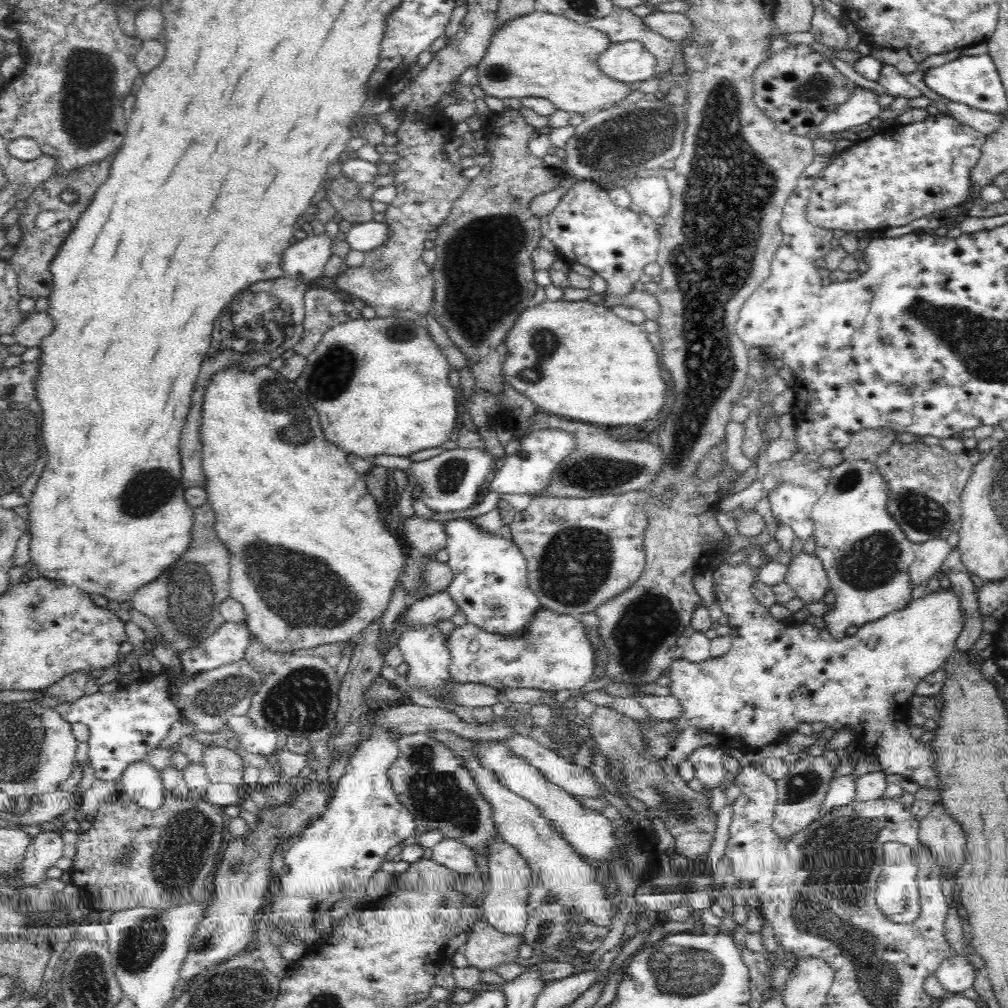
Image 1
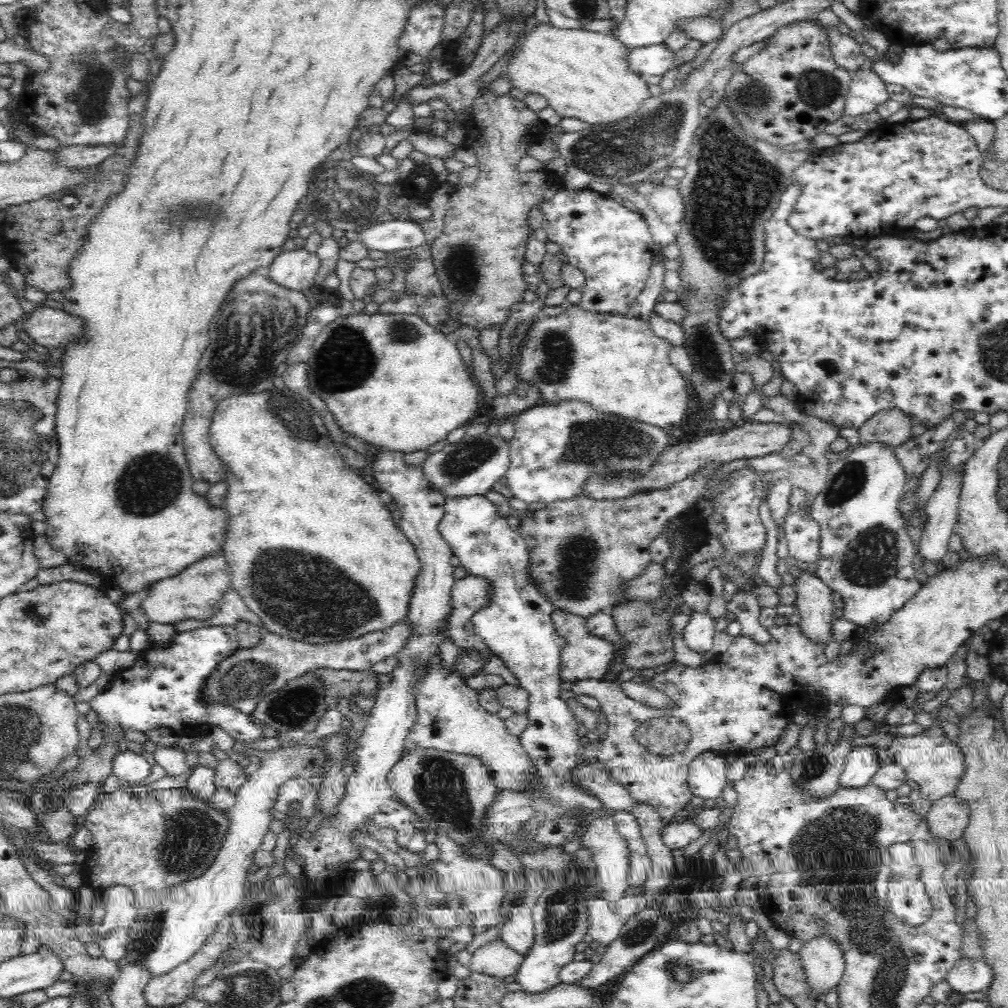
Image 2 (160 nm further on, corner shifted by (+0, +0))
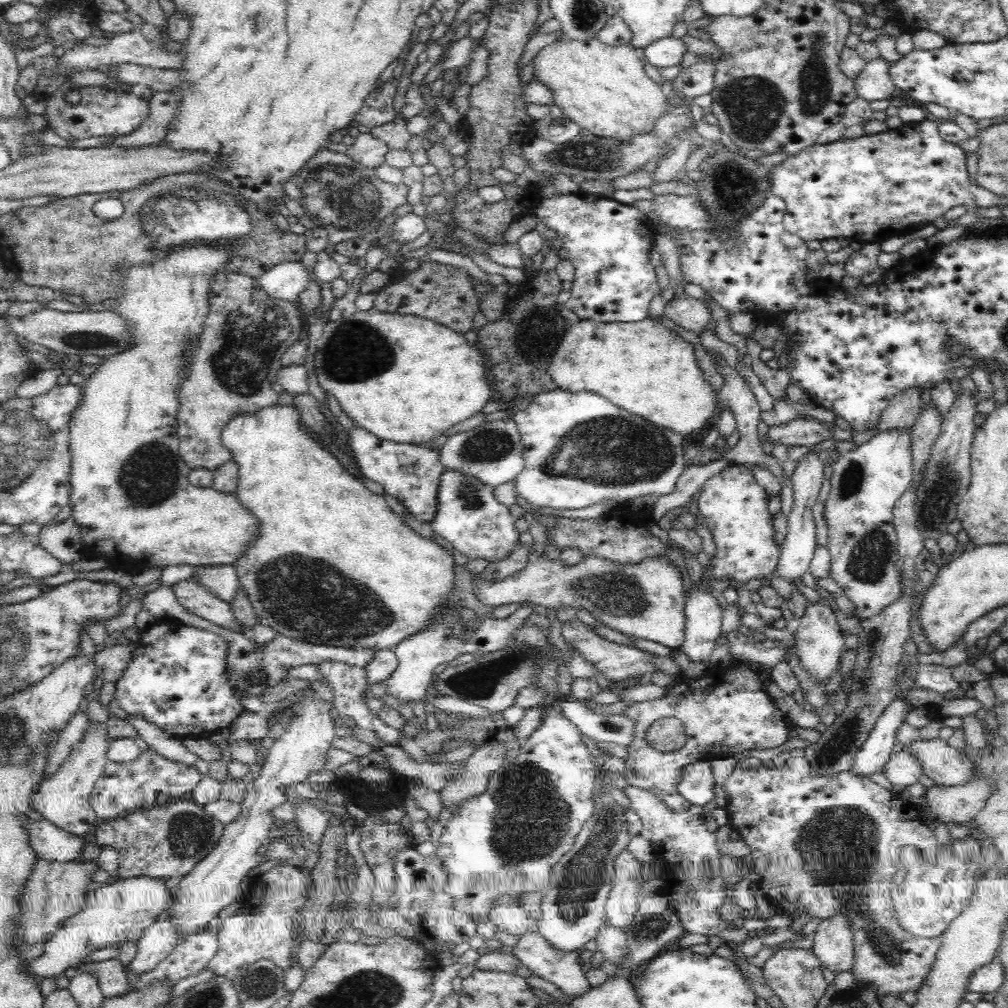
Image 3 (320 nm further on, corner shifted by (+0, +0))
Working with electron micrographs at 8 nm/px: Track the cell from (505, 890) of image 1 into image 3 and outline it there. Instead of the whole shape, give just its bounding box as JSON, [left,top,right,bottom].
[511,932,591,998]

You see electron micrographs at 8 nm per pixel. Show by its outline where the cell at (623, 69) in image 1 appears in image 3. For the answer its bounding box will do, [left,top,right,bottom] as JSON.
[641,34,689,69]

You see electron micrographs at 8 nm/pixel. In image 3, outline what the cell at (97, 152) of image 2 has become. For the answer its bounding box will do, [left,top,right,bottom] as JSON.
[109,91,177,148]

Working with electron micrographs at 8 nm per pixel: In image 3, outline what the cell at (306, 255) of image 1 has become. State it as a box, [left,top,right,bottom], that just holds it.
[258,262,308,299]

